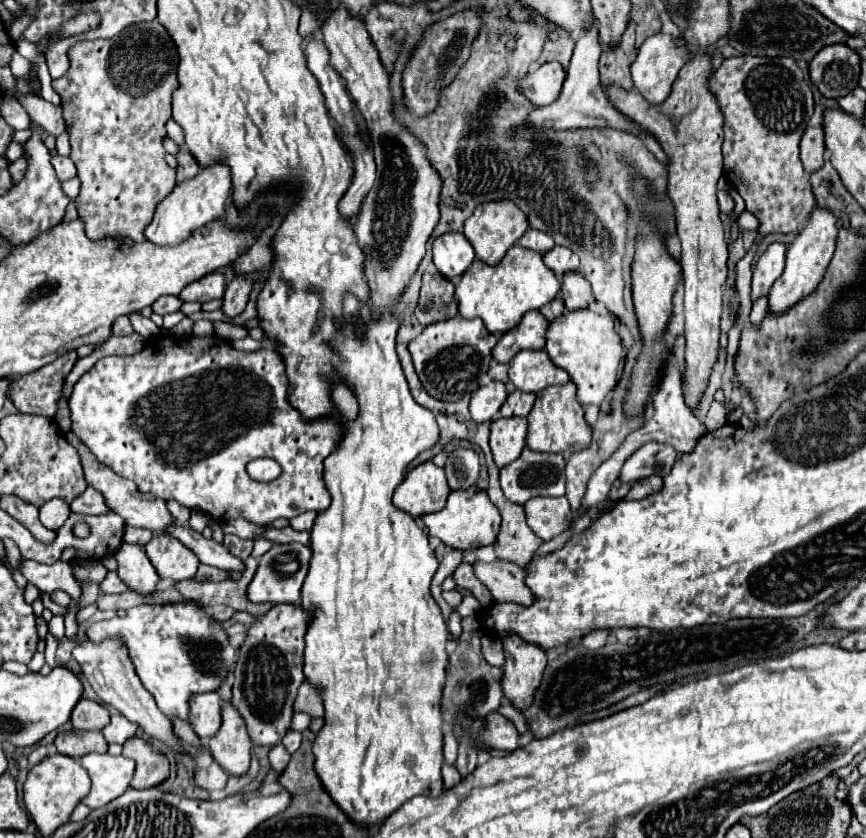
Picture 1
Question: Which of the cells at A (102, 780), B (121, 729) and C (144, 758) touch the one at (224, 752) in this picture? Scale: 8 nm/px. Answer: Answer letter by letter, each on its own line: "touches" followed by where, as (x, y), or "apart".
A: apart
B: apart
C: apart

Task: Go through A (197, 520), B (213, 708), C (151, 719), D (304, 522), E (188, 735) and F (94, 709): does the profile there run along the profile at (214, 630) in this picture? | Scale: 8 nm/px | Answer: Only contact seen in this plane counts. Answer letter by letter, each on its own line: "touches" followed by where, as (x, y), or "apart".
A: apart
B: touches (192, 695)
C: touches (134, 670)
D: apart
E: touches (178, 717)
F: apart

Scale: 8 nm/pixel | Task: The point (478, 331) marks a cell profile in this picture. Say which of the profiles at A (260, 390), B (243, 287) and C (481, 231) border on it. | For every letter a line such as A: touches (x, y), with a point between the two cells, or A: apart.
A: apart
B: apart
C: apart

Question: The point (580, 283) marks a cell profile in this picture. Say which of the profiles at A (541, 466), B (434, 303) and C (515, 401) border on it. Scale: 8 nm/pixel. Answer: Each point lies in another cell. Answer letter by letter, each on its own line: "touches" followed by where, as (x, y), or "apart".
A: apart
B: apart
C: apart

